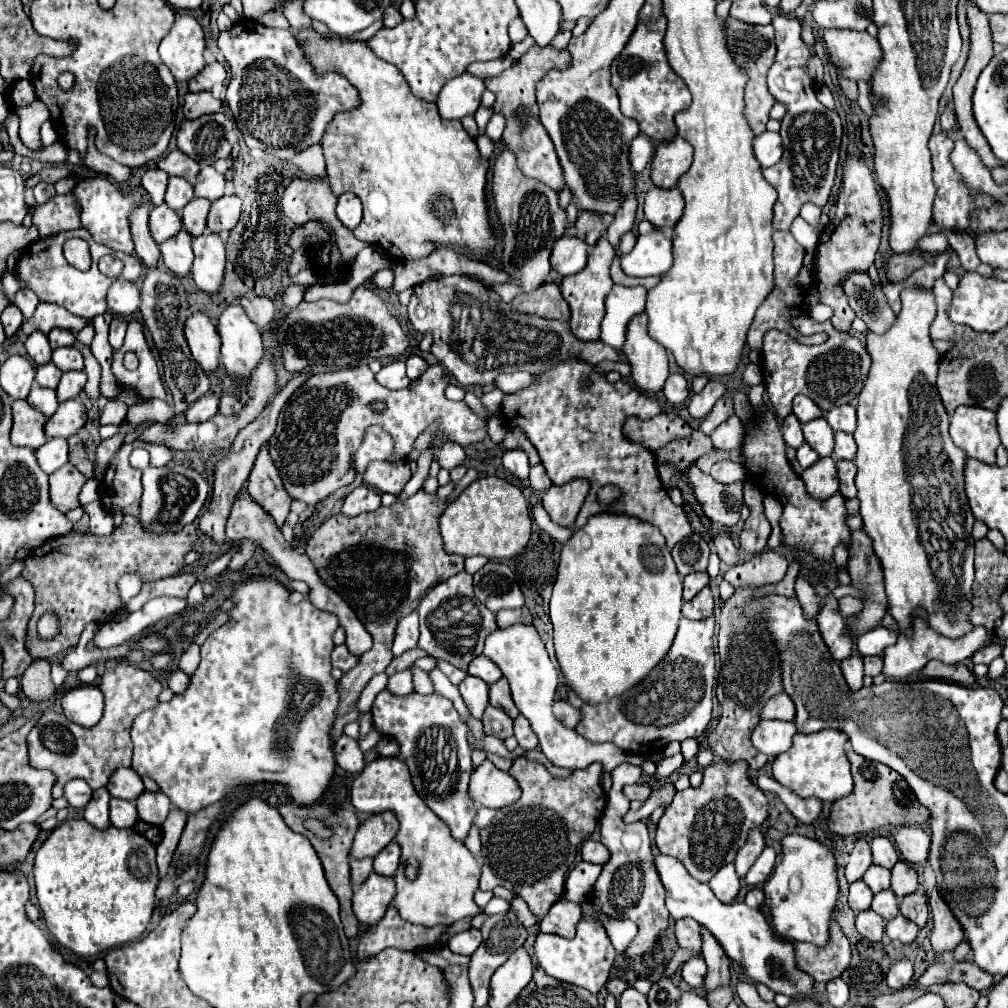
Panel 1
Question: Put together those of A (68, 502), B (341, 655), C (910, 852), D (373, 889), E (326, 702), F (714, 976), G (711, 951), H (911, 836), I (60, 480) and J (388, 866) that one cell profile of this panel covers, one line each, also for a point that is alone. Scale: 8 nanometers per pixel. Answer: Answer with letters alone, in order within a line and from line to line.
A I
B
C H
D
E
F G
J

